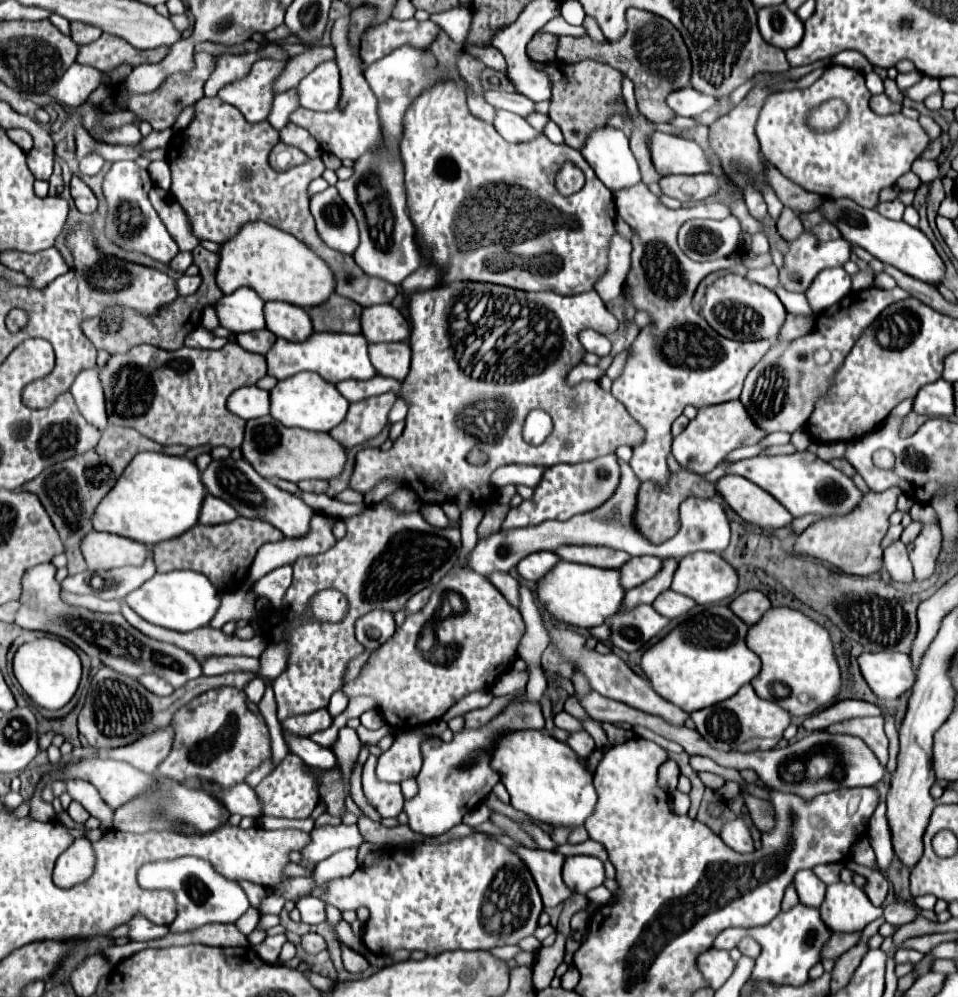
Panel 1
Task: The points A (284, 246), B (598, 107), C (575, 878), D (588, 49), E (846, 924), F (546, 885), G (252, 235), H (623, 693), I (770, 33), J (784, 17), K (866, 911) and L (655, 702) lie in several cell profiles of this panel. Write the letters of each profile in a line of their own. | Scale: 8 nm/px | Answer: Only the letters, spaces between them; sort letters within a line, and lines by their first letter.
A G
B
C
D
E K
F
H L
I J

